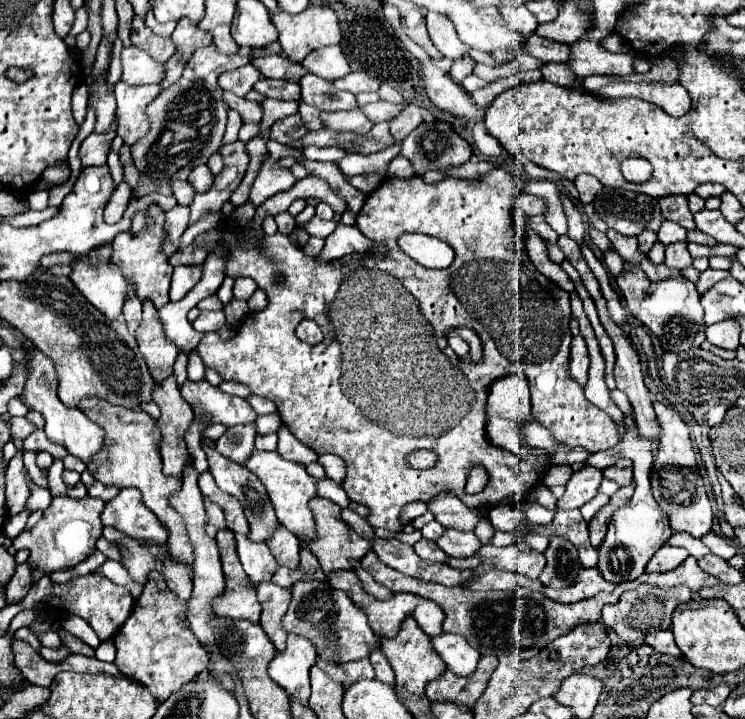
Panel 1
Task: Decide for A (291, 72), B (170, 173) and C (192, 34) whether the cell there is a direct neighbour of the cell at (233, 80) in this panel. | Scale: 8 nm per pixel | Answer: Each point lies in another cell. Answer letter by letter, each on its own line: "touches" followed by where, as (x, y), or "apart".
A: touches (257, 68)
B: touches (228, 71)
C: apart

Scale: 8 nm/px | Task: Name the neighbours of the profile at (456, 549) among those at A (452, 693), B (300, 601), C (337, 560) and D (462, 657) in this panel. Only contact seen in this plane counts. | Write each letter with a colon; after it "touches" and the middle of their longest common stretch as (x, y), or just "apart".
A: apart
B: apart
C: apart
D: apart

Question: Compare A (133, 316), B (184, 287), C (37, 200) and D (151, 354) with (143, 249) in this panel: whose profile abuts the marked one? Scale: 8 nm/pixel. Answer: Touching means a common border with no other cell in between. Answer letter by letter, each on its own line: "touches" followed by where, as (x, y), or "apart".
A: touches (135, 290)
B: touches (169, 282)
C: apart
D: touches (152, 302)

